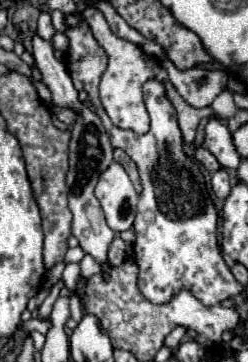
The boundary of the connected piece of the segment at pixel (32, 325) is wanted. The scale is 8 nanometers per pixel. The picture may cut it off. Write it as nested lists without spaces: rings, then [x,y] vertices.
[[[31,318],[31,320],[27,320],[27,322],[21,322],[21,324],[19,324],[19,330],[45,334],[45,332],[49,330],[49,322],[41,322],[41,320],[37,320],[37,318]]]

